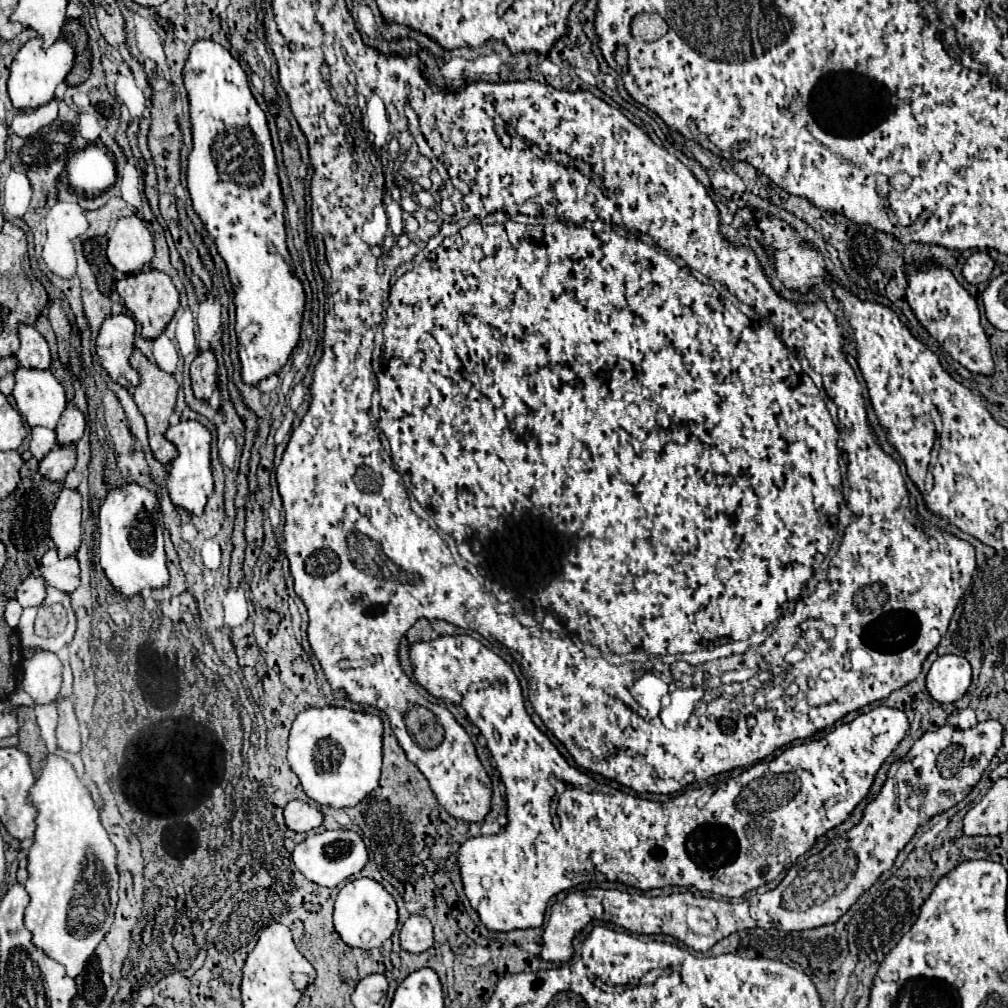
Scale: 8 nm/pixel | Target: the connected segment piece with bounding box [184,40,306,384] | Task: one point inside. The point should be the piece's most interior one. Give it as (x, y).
(233, 181)

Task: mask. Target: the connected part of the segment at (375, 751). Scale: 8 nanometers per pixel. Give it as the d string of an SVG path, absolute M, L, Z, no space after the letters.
M324 706L302 710L290 730L288 762L298 774L304 792L324 806L356 806L368 796L380 778L382 766L382 718L370 712Z

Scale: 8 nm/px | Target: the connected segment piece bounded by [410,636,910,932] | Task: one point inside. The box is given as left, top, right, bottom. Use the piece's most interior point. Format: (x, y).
(743, 838)

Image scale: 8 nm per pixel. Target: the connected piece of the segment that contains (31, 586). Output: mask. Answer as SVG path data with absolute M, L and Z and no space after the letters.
M28 576L16 590L16 600L26 608L26 606L40 606L46 596L46 586L48 582L44 576Z

